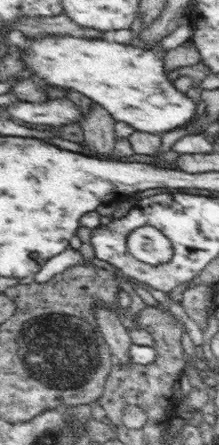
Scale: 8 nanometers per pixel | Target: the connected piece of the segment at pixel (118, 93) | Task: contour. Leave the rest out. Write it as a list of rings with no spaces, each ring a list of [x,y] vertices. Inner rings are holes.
[[[183,17],[173,33],[165,37],[161,53],[121,45],[111,39],[48,35],[30,41],[30,47],[24,47],[21,59],[34,76],[50,85],[86,95],[108,111],[116,122],[125,121],[134,130],[160,135],[160,132],[184,125],[196,113],[195,101],[174,87],[173,79],[166,77],[162,62],[169,50],[191,41],[192,35],[195,35],[195,26],[187,17]]]

